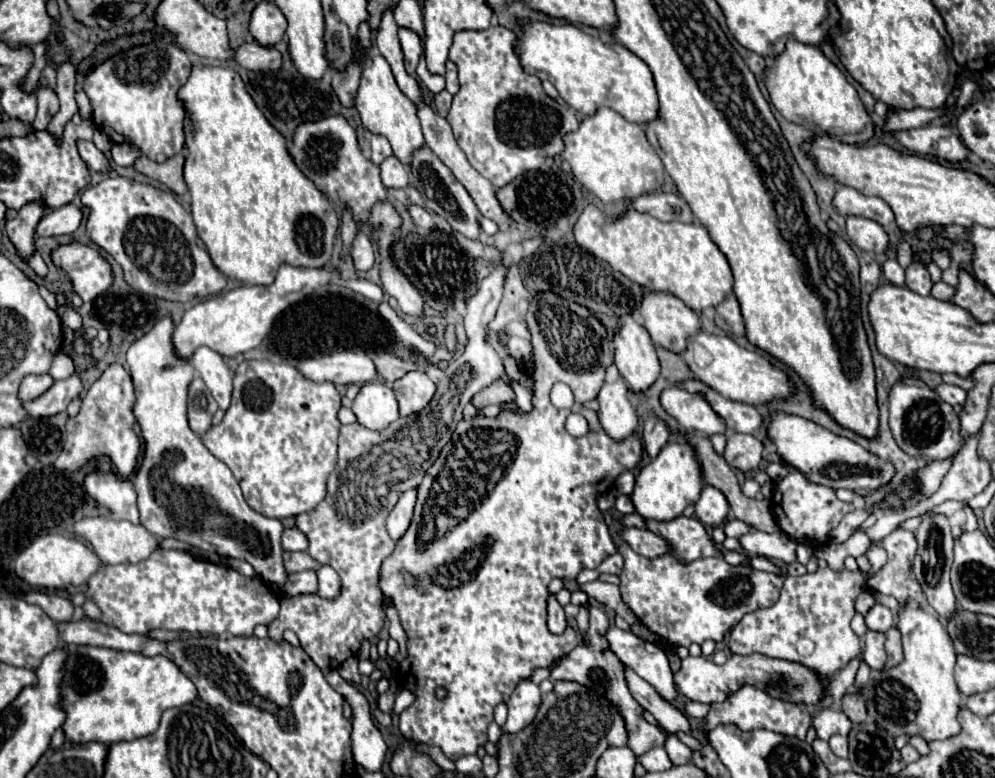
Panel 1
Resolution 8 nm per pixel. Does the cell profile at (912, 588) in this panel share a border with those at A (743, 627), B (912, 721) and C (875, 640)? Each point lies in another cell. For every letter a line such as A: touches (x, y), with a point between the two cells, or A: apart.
A: touches (882, 567)
B: touches (915, 601)
C: apart

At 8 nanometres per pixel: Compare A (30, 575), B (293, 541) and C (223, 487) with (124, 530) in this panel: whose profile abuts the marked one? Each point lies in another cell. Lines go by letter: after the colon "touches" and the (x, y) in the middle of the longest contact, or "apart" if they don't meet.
A: touches (89, 546)
B: apart
C: touches (149, 531)

